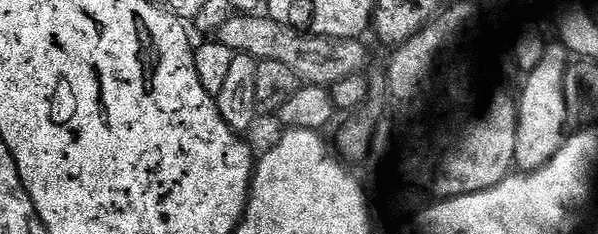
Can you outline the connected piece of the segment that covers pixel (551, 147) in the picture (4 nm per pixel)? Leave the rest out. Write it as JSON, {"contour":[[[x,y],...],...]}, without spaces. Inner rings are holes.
{"contour":[[[551,43],[544,50],[544,58],[540,58],[536,70],[525,73],[522,93],[517,93],[518,125],[516,126],[516,154],[514,168],[519,173],[535,172],[544,167],[552,158],[556,158],[556,150],[564,146],[570,124],[572,109],[566,100],[566,69],[568,52],[561,43]]]}

